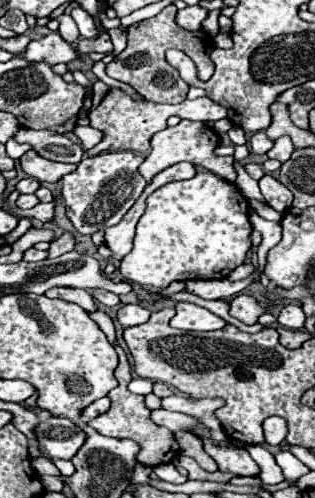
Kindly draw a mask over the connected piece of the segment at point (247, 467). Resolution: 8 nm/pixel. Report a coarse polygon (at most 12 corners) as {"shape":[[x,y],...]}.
{"shape":[[202,439],[204,451],[220,471],[260,475],[260,467],[242,445]]}

